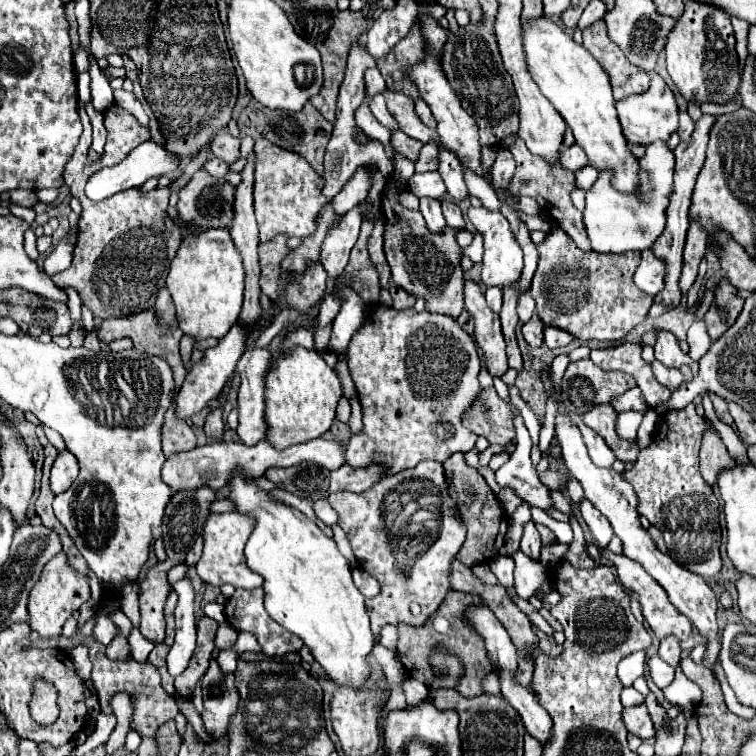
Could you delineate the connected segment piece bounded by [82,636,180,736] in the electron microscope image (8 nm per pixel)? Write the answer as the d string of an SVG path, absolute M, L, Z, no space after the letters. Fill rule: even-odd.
M86 636L82 640L84 646L88 646L88 654L90 654L90 660L92 660L92 682L94 682L94 690L98 694L98 702L100 702L100 710L104 714L112 714L112 698L118 694L118 692L126 692L132 700L132 706L134 706L134 714L132 714L132 722L130 722L130 728L136 730L138 734L142 736L154 736L158 726L164 724L166 720L172 720L178 716L178 704L172 696L166 696L162 686L160 686L160 674L158 674L158 668L154 664L150 664L150 660L146 662L136 662L134 658L128 658L128 660L112 660L106 656L106 646L100 644L94 636Z

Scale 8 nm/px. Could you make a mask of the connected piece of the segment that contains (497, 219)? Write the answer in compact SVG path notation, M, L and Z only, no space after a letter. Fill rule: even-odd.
M484 206L470 208L468 218L474 224L474 228L484 236L484 260L482 260L482 284L484 286L498 286L506 288L512 284L518 284L518 278L522 274L522 248L518 246L514 232L510 230L510 224L506 216L500 210L488 210Z

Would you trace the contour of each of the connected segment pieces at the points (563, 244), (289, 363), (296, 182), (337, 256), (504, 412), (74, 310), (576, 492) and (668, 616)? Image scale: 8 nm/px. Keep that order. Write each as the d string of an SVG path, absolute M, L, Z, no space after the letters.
M552 230L546 240L538 244L538 254L540 260L530 292L536 300L536 314L546 326L558 326L580 342L614 342L622 340L646 318L652 296L638 290L632 282L632 274L640 262L638 252L588 254L582 252L568 234Z
M294 348L274 370L266 374L266 442L276 450L286 450L322 436L336 416L336 404L342 396L342 382L324 358L306 348Z
M260 138L254 146L256 152L256 184L254 184L254 208L260 230L260 242L272 240L276 234L310 238L316 230L320 210L330 202L322 194L322 176L308 166L306 158L274 146L270 140Z
M364 202L356 204L350 212L346 212L338 220L336 226L332 226L330 232L326 232L320 250L320 264L324 266L324 270L332 280L338 278L348 264L348 254L356 244L360 224L362 224L362 206Z
M486 388L478 394L476 402L464 414L464 426L474 434L484 436L490 444L508 444L514 440L512 412L494 388Z
M62 288L64 292L66 292L66 296L68 296L68 308L70 308L70 316L72 316L72 320L74 322L78 322L80 320L80 306L82 306L82 302L80 302L80 298L78 298L78 292L74 292L74 288Z
M570 477L566 486L568 486L568 494L570 494L572 502L579 504L584 498L584 491L580 483L575 478Z
M604 550L604 556L606 556L606 558L614 564L614 566L616 566L618 580L620 580L624 586L628 586L632 592L636 592L636 594L638 594L638 600L640 600L640 606L642 606L644 620L648 622L650 630L654 632L654 636L656 636L658 640L662 640L664 636L670 636L670 634L678 636L680 640L686 640L686 638L690 636L690 632L692 632L690 620L688 620L682 612L678 612L678 610L676 610L676 606L668 600L666 590L662 590L662 586L660 586L654 578L650 578L650 574L648 574L648 572L646 572L646 570L644 570L638 562L630 560L630 558L626 558L626 556L612 554L610 550Z

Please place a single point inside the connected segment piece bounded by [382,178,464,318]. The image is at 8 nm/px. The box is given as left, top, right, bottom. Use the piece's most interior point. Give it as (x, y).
(425, 264)

